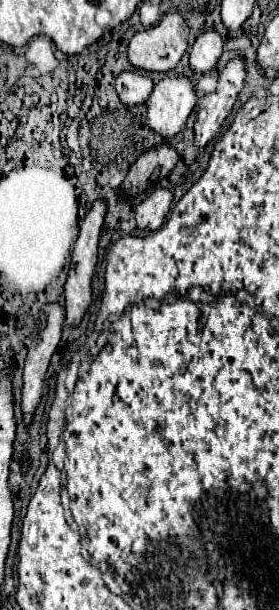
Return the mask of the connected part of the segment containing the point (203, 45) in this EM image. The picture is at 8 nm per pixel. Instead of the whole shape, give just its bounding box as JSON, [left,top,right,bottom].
[189,30,223,72]

